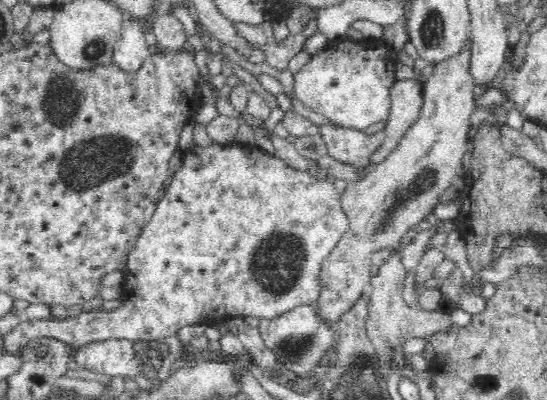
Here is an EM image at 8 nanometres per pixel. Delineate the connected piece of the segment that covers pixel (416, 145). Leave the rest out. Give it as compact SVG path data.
M469 45L457 56L435 65L432 76L423 80L422 107L417 119L403 133L397 145L371 167L371 171L354 183L349 183L340 195L339 206L347 217L347 229L335 248L321 262L319 278L321 295L318 301L319 311L328 321L337 321L340 315L349 311L357 300L365 295L369 288L371 257L376 250L395 246L401 238L423 220L439 197L451 187L461 172L461 153L465 149L465 137L470 127L470 115L476 108L471 85L474 83L470 74Z

